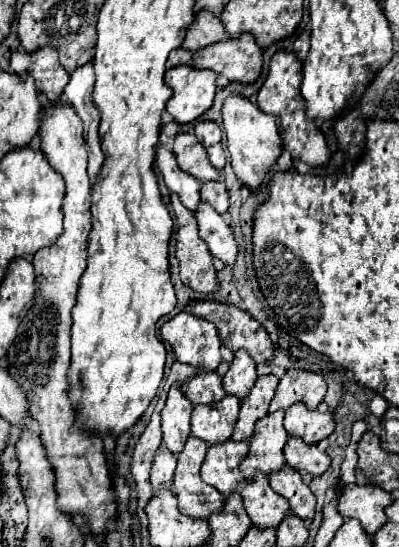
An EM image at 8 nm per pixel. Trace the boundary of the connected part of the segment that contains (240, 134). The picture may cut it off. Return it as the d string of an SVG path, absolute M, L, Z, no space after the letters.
M232 93L224 101L222 121L224 121L226 145L232 157L232 167L236 171L236 177L250 189L256 189L264 181L266 171L282 151L282 137L276 127L276 117L260 111L260 107L252 103L248 97L242 97L240 93Z

